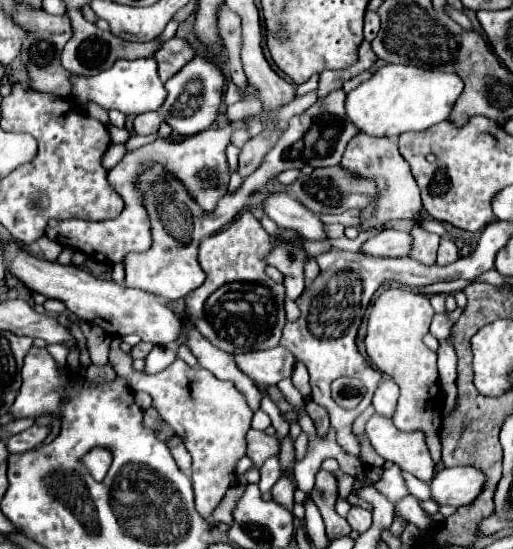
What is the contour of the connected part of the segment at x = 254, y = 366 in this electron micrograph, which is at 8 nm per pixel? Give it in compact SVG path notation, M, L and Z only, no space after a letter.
M278 345L268 351L250 351L234 355L238 369L248 375L256 385L276 385L280 379L290 377L294 367L292 353Z

